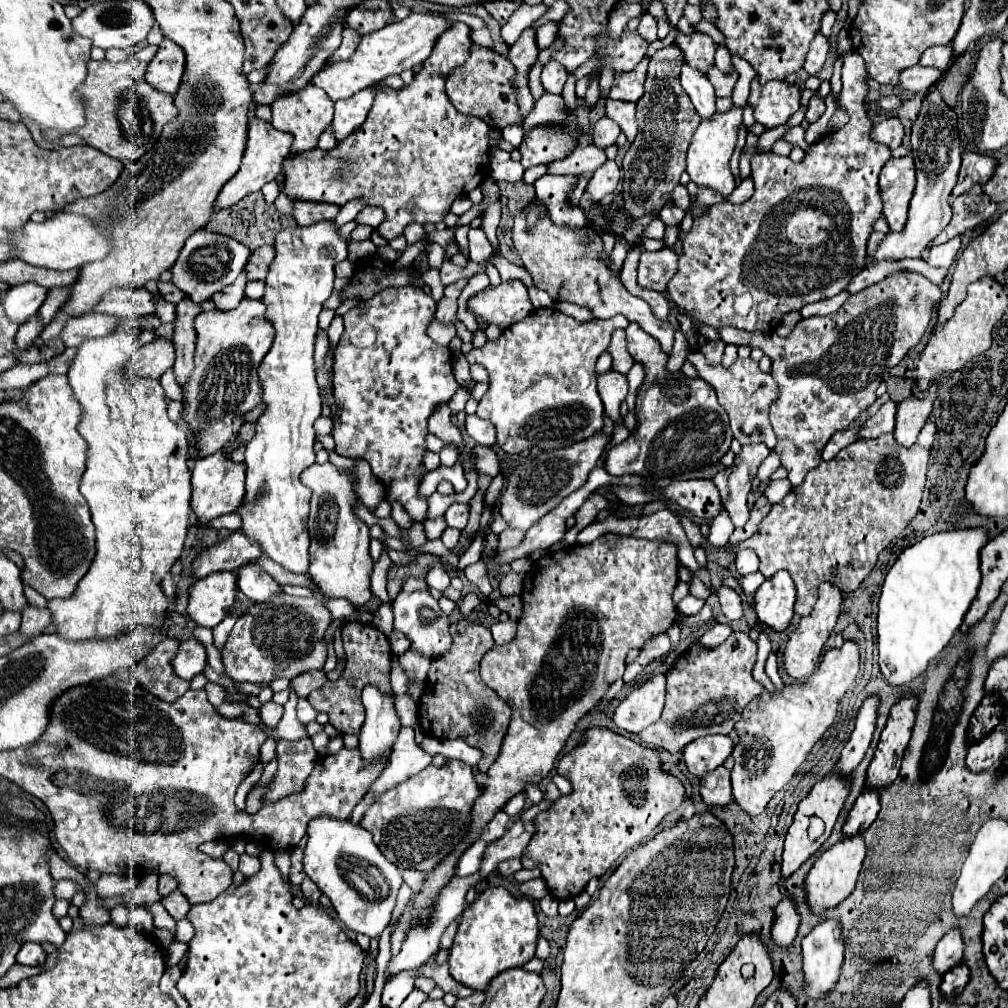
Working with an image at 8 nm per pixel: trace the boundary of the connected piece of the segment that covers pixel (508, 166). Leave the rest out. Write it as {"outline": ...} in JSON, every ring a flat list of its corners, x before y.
{"outline":[[505,161,505,163,491,163,491,169,489,169,489,175,495,179,495,181,521,181,523,179,523,167,519,161]]}

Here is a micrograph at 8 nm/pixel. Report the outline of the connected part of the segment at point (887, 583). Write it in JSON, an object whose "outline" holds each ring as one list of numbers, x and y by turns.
{"outline":[[989,529,935,533,907,547,883,581,877,617,879,665,889,685,897,687,921,675,957,633,981,583,981,549]]}

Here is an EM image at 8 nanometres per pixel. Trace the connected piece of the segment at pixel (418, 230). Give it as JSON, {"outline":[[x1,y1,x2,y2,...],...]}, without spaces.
{"outline":[[407,225,403,235,405,235,407,243,411,245,411,243,417,243,417,241,421,241,421,239,423,239,423,235,425,235,425,229,423,229,421,225]]}

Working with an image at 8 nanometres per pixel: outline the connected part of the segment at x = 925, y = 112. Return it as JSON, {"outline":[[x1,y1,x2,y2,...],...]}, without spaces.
{"outline":[[931,91,923,99,923,107,919,111,917,121,911,131,913,159,917,171,917,187,909,205,909,217,905,229,901,233,887,233,881,245,873,255,867,255,867,263,873,265,877,261,901,261,909,257,921,257,927,245,949,225,951,221,951,205,949,195,957,183,957,173,961,165,961,143,957,131,957,115,951,107,947,107,939,95,939,91]]}

